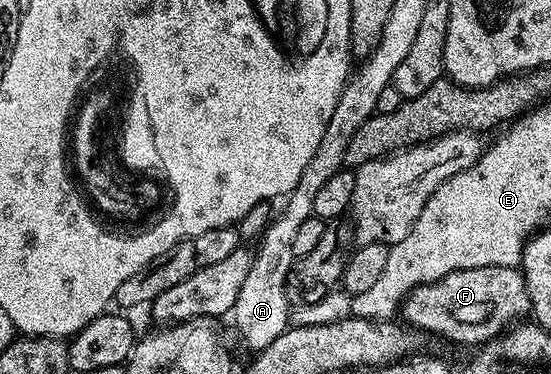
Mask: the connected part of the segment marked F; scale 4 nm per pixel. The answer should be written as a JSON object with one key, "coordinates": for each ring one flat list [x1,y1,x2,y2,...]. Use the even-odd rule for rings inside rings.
{"coordinates":[[476,266,451,272,437,282,415,288,402,306,400,317,408,325,426,335,442,334,472,348,498,338,531,310,525,275,516,266]]}

